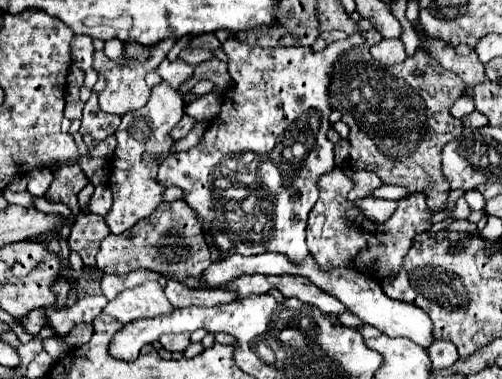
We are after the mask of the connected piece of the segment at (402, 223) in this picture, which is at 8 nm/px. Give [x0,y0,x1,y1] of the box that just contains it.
[307,166,429,278]

